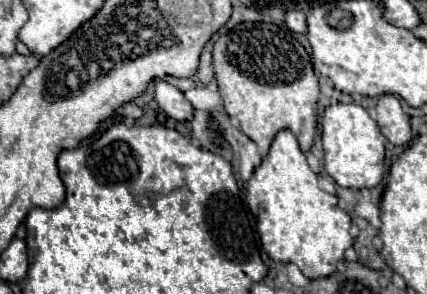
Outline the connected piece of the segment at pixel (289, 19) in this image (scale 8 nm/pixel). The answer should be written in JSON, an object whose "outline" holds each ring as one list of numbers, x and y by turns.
{"outline":[[293,11,285,15,285,25,293,31,293,33,305,33,307,25,305,25,305,13,301,11]]}

